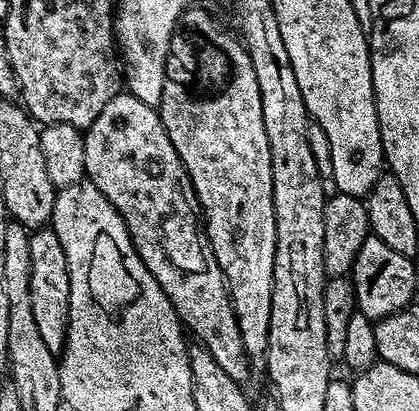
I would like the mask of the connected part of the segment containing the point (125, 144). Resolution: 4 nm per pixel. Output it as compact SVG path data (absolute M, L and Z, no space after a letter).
M120 92L113 96L113 100L109 100L109 104L105 104L105 108L101 108L101 116L97 116L97 120L93 120L93 124L87 127L83 139L86 181L95 185L123 217L131 243L141 256L145 268L149 268L153 280L161 284L186 333L192 339L195 337L194 341L205 347L209 356L213 356L217 365L227 375L233 376L235 382L246 383L246 378L249 378L249 359L241 340L237 316L231 307L227 282L217 264L217 256L213 256L206 229L201 225L201 211L195 199L195 189L187 169L177 156L177 148L173 148L173 140L169 140L165 132L165 124L161 124L158 109L137 100L137 96L129 92Z

